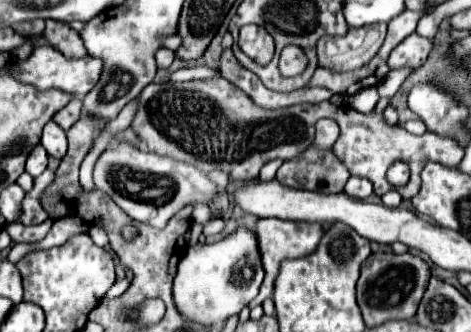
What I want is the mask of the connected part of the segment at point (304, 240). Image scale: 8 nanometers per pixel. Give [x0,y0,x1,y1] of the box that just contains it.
[250,217,324,307]

